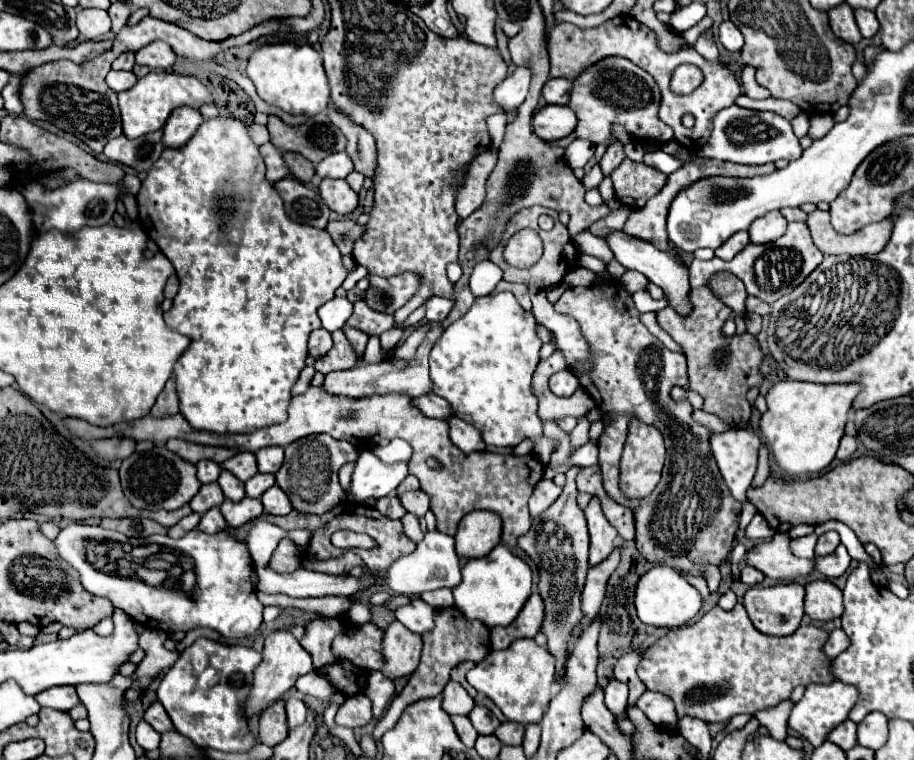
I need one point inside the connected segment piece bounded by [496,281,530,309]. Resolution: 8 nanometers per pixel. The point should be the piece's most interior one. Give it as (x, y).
(520, 292)

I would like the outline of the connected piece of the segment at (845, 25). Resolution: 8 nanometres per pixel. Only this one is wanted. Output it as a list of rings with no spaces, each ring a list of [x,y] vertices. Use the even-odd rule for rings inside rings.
[[[840,3],[838,7],[830,9],[828,17],[830,17],[830,27],[836,33],[836,37],[840,37],[852,45],[862,39],[858,25],[854,21],[854,9],[848,3]]]

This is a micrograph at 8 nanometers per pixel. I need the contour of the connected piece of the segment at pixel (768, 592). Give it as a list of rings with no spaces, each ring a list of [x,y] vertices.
[[[780,583],[774,587],[752,587],[744,595],[744,607],[752,625],[764,633],[774,637],[792,635],[804,617],[804,585],[802,583]]]

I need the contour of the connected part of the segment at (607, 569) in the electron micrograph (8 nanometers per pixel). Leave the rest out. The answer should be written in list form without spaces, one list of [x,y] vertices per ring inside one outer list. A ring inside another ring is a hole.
[[[614,549],[612,555],[602,561],[600,565],[596,567],[590,567],[588,571],[588,579],[586,579],[586,585],[584,585],[584,591],[582,591],[582,613],[584,613],[584,619],[572,629],[570,633],[570,645],[568,645],[568,657],[572,655],[572,649],[574,649],[574,643],[578,641],[580,633],[596,619],[598,611],[600,611],[600,605],[602,605],[602,599],[604,599],[604,593],[606,593],[606,583],[608,583],[608,577],[612,575],[612,571],[616,569],[620,561],[620,549]]]

